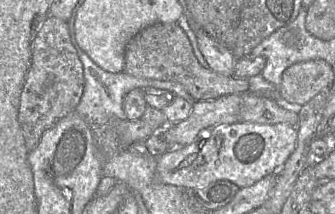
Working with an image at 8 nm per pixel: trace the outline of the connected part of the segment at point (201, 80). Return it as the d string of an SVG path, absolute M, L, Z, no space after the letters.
M156 23L137 33L125 48L124 73L137 78L174 81L181 84L194 101L214 100L229 94L249 92L246 78L225 76L201 65L185 31L177 23Z

